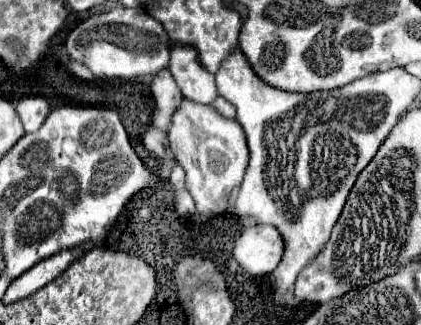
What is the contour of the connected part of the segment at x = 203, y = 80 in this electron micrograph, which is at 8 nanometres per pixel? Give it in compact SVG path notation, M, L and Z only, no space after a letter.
M173 45L169 71L187 99L211 105L219 97L215 77L209 71L205 71L205 67L201 67L197 51L193 47Z

